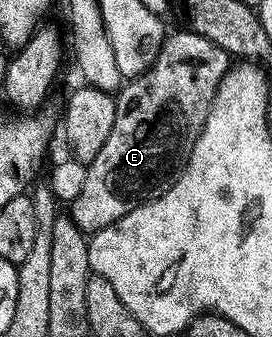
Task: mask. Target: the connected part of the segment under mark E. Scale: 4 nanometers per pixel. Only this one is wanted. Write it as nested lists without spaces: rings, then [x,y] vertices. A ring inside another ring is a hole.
[[[192,31],[170,32],[161,44],[153,66],[146,73],[141,73],[122,84],[115,97],[115,127],[111,127],[111,135],[107,135],[107,143],[103,143],[99,155],[95,155],[95,159],[88,162],[83,191],[79,191],[77,198],[71,202],[73,222],[86,235],[98,233],[103,227],[114,225],[116,221],[123,219],[123,215],[135,211],[135,207],[153,201],[160,193],[165,193],[172,187],[189,161],[191,151],[205,126],[209,110],[213,107],[219,83],[230,67],[231,54],[223,47],[211,44],[203,35]]]

